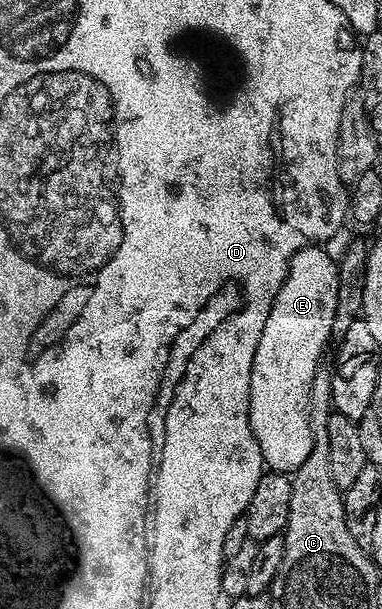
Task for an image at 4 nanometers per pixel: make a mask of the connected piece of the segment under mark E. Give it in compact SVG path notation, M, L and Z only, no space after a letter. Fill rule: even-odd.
M310 245L294 254L290 260L288 275L272 303L272 311L268 311L268 323L264 323L264 331L252 359L250 380L250 422L256 443L260 445L262 464L267 470L293 475L312 451L313 436L308 419L309 388L323 360L321 357L326 349L326 341L331 340L337 290L337 260L330 258L322 247Z

